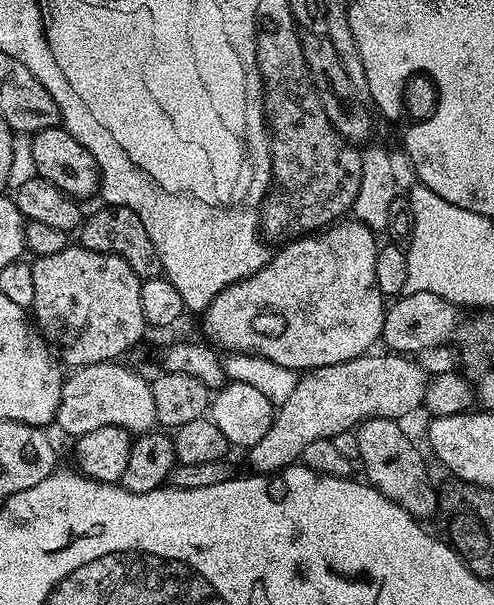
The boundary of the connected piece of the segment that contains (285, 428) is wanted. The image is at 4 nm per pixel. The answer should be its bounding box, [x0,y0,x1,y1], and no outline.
[249,352,428,476]

